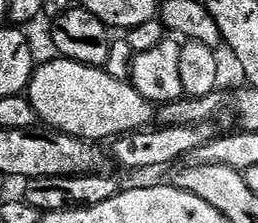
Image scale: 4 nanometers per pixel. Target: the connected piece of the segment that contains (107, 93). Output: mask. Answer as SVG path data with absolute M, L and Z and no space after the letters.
M55 58L33 71L26 89L26 97L37 121L43 127L62 134L70 134L89 142L111 141L123 132L146 128L153 123L154 108L127 79L119 80L107 70L91 64Z

